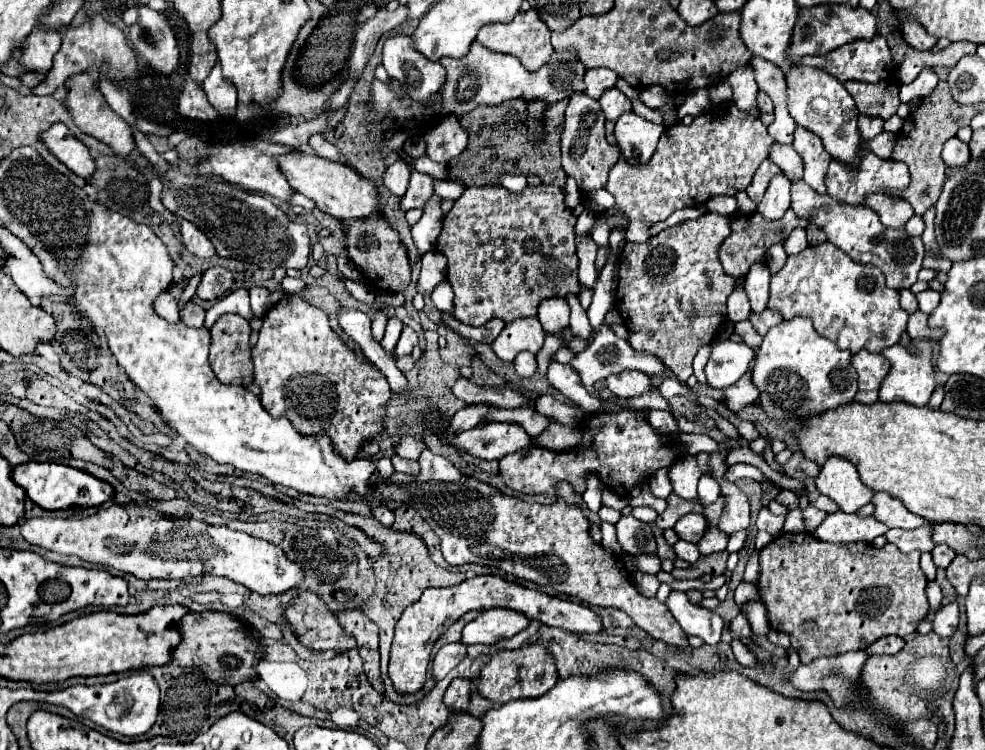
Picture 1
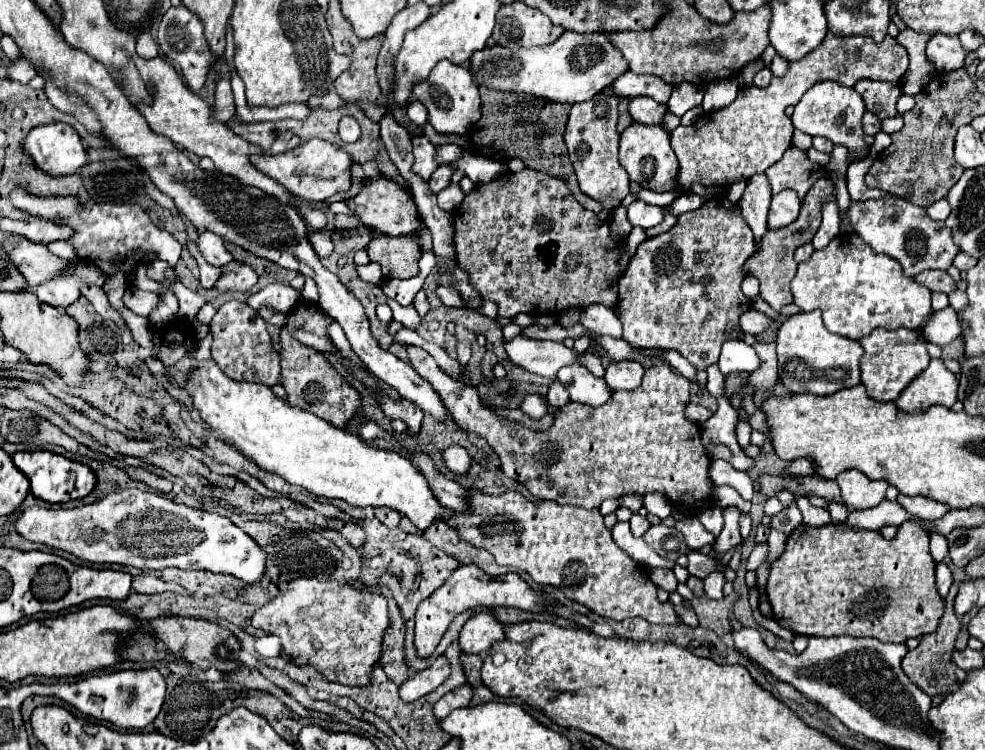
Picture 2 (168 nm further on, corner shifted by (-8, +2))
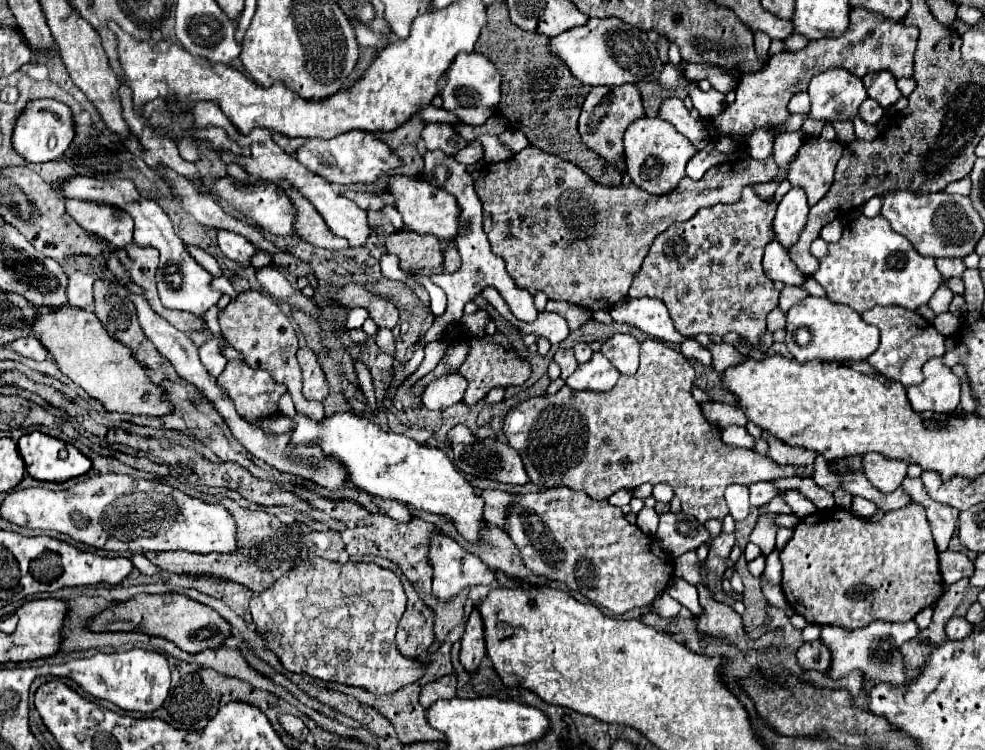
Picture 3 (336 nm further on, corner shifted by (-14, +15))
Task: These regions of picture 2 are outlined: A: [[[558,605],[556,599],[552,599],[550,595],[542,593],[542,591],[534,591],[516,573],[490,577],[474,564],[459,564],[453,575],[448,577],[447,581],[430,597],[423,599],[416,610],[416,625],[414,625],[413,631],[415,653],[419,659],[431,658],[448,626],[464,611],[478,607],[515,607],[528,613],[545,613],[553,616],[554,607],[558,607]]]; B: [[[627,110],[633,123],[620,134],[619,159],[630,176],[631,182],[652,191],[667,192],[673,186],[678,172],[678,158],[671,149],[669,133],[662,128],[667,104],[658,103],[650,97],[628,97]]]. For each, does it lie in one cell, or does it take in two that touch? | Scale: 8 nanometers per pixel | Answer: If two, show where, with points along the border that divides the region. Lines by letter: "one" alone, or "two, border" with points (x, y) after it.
A: one
B: two, border (633, 122), (653, 125), (660, 124)

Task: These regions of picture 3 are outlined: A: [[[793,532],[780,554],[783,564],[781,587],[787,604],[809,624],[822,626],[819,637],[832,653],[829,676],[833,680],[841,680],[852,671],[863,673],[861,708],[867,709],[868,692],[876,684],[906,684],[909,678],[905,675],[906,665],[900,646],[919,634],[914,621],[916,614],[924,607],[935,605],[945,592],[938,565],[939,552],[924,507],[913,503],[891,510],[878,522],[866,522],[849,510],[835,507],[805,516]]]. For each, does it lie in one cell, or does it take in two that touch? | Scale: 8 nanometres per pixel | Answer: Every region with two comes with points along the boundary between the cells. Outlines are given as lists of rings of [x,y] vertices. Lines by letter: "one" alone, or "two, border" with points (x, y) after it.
A: two, border (913, 620), (877, 620), (851, 630), (840, 625), (827, 624), (822, 627)

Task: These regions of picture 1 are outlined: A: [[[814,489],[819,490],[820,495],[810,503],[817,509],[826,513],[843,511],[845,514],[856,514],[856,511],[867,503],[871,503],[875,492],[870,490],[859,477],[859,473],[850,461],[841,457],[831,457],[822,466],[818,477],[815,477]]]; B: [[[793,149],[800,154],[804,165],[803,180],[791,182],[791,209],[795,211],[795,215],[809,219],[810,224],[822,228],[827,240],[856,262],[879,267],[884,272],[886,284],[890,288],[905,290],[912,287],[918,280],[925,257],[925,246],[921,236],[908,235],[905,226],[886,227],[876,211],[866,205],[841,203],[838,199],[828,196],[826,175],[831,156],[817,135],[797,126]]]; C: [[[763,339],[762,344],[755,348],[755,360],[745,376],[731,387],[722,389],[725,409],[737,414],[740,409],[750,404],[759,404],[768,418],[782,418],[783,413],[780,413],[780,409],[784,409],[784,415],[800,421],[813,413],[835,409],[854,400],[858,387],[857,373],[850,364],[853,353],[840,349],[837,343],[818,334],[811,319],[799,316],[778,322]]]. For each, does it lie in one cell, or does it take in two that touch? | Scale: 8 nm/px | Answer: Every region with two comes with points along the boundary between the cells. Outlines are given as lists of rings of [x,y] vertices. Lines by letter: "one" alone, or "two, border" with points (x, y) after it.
A: two, border (820, 494), (825, 494), (839, 510)
B: two, border (802, 180), (817, 193), (826, 194)
C: two, border (752, 365), (751, 380), (758, 391), (757, 403)

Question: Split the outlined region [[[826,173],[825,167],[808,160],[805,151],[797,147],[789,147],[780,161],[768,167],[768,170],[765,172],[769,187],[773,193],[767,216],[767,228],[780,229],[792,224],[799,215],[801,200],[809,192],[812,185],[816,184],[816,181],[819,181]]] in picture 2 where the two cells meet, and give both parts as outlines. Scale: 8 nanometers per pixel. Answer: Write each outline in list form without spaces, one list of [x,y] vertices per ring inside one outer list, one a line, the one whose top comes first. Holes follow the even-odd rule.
[[[789,147],[780,161],[771,165],[765,174],[773,195],[783,189],[795,189],[803,200],[812,185],[826,175],[825,167],[808,160],[807,153],[797,147]]]
[[[783,189],[773,195],[767,216],[767,228],[780,229],[790,225],[800,212],[801,199],[795,189]]]

